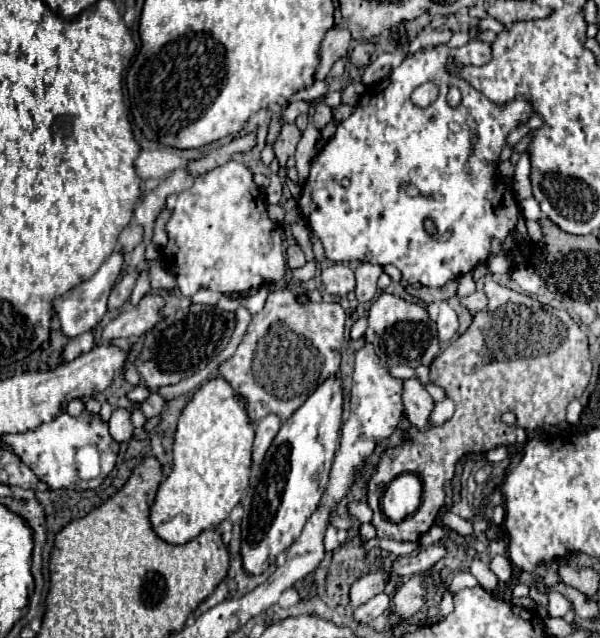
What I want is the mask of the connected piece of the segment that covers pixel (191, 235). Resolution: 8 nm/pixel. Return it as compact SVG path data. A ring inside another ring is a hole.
M227 161L201 175L191 189L171 195L167 207L173 209L173 217L167 223L169 243L163 249L163 263L175 275L183 295L191 297L199 289L211 289L219 293L249 293L263 285L277 283L285 275L285 249L283 249L283 227L267 217L267 205L263 191L255 185L253 173L235 161Z

